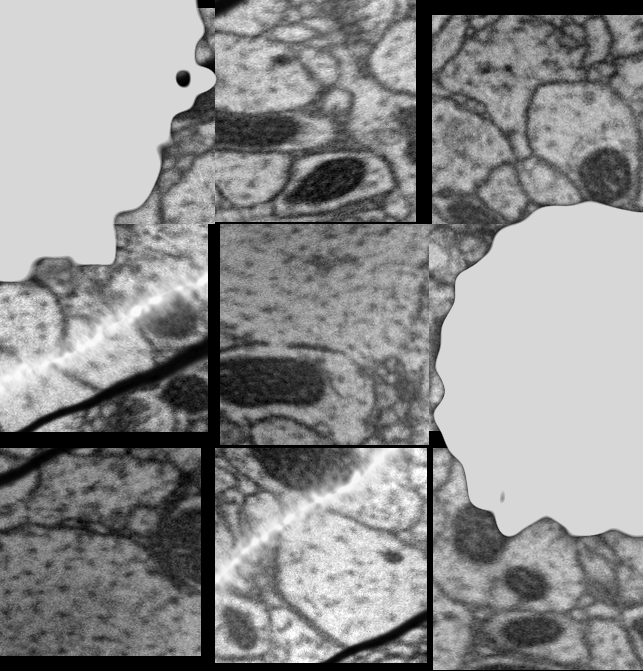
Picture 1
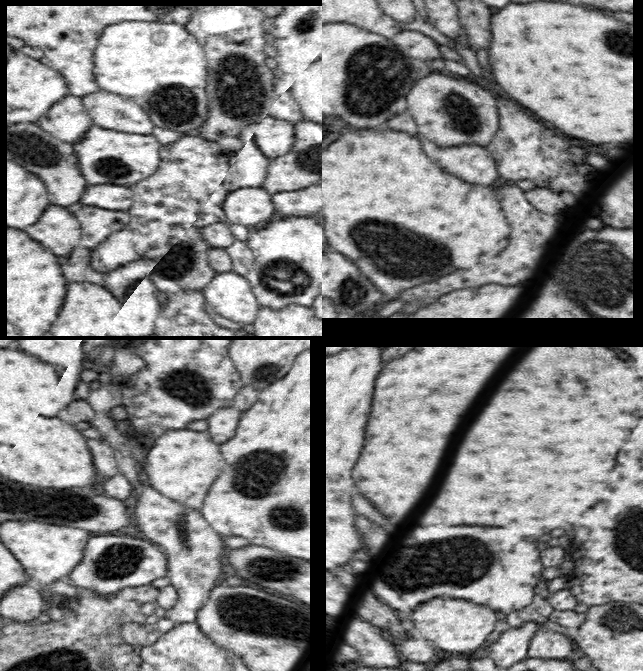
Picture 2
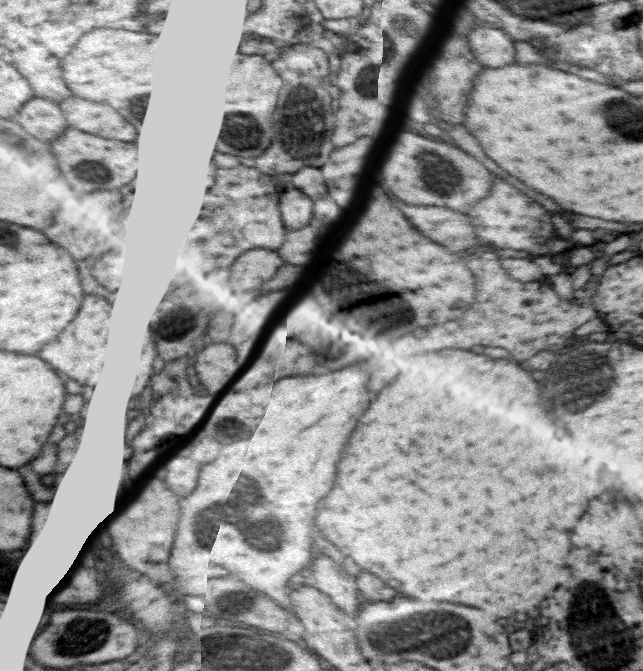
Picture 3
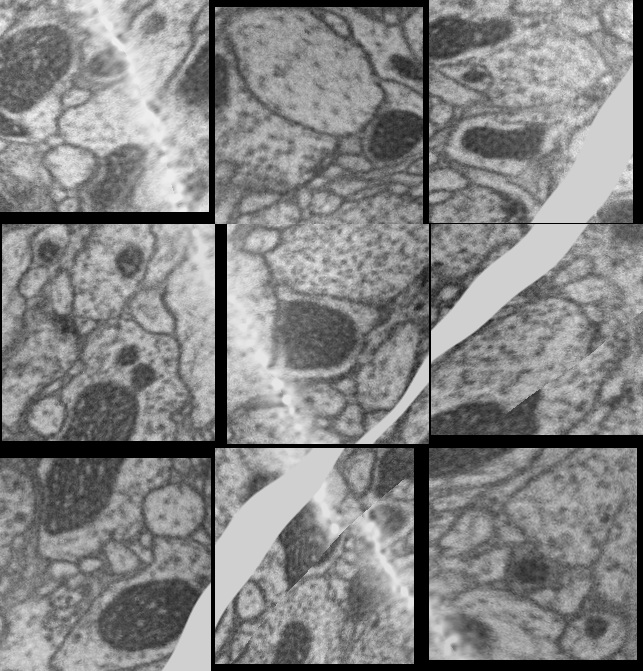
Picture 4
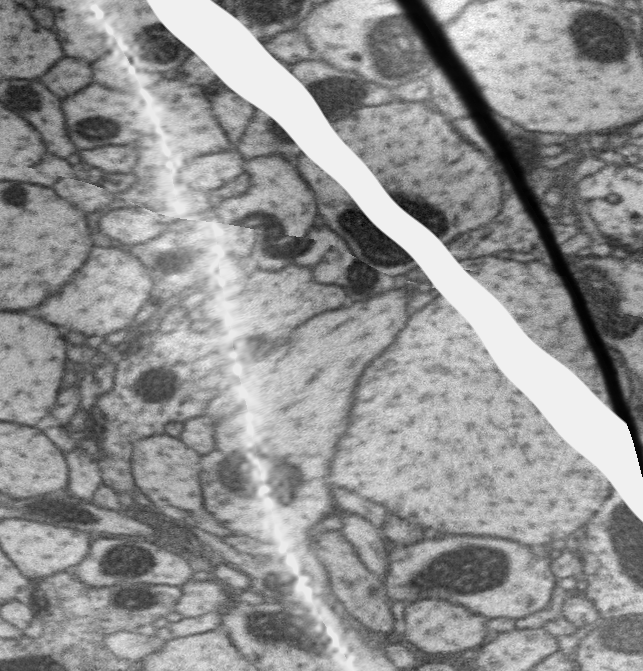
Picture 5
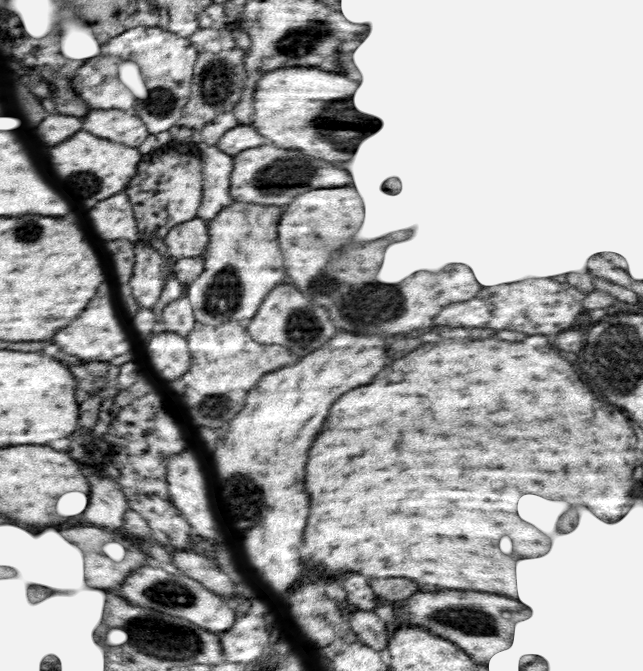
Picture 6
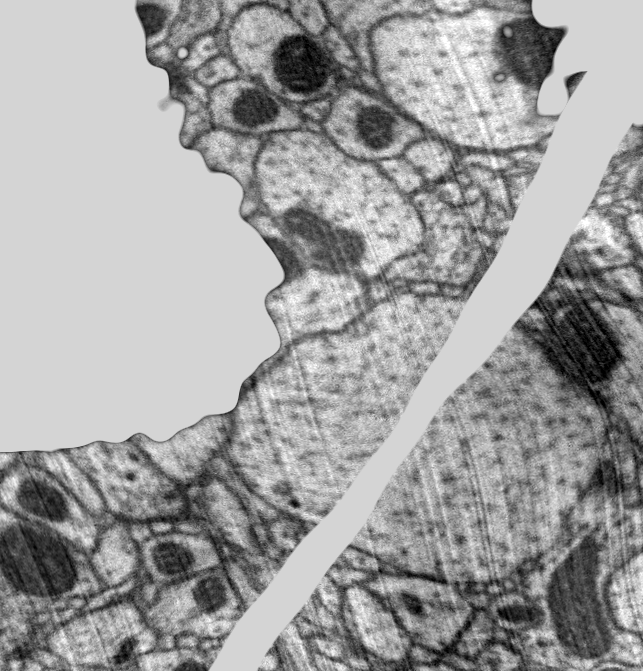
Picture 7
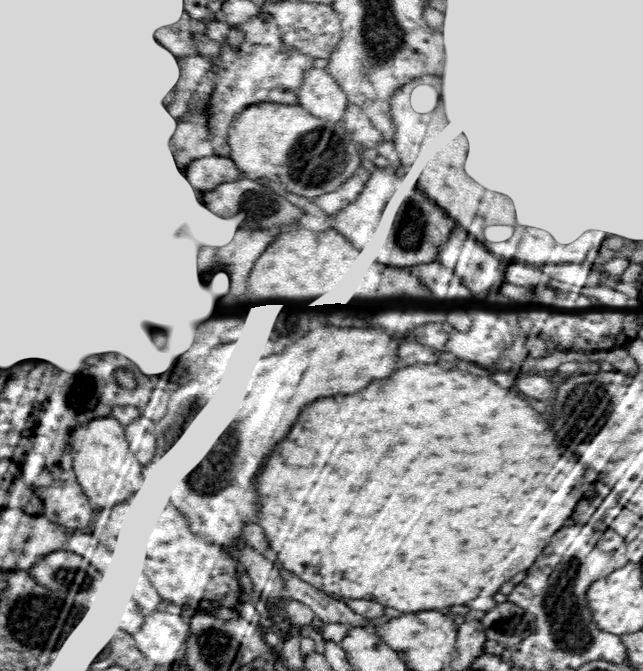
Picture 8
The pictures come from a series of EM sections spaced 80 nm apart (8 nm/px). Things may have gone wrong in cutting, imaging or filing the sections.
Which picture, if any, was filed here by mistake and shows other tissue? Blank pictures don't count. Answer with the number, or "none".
4

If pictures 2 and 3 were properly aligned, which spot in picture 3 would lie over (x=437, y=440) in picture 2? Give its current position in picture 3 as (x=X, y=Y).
(x=406, y=483)

